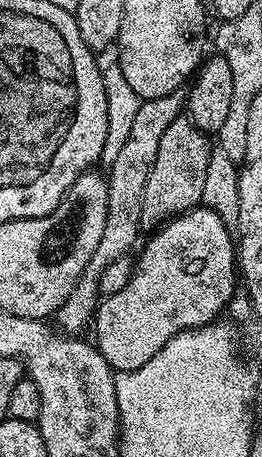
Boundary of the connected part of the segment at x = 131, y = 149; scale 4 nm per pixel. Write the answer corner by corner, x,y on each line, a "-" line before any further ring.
181,92
160,95
160,99
142,101
130,121
130,130
110,165
108,180
108,223
104,223
104,235
100,235
100,244
96,247
96,255
88,261
84,275
72,289
72,295
64,299
56,314
56,325
63,334
82,335
91,328
94,315
98,311
100,292
98,284
104,269
110,263
129,254
133,245
139,244
138,232
144,229
142,223
142,204
144,203
144,183
148,183
148,171
152,171
152,163
156,163
156,150
160,147
160,137
171,126
172,121
183,116
184,97

